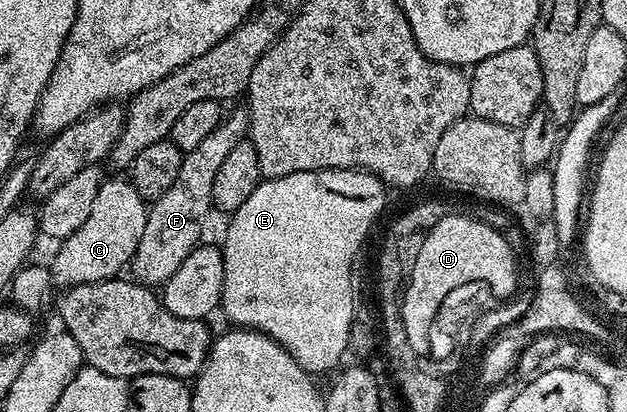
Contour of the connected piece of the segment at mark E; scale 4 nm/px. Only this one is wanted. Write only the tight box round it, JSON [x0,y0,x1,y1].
[220,170,386,376]

